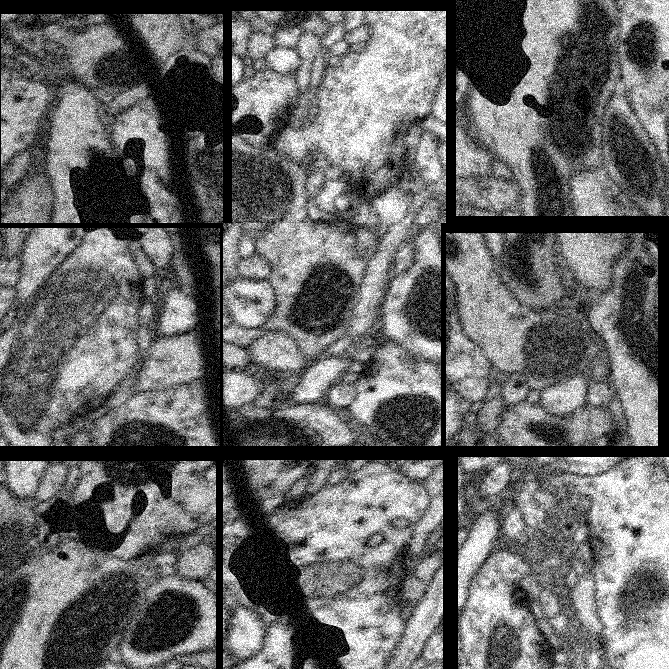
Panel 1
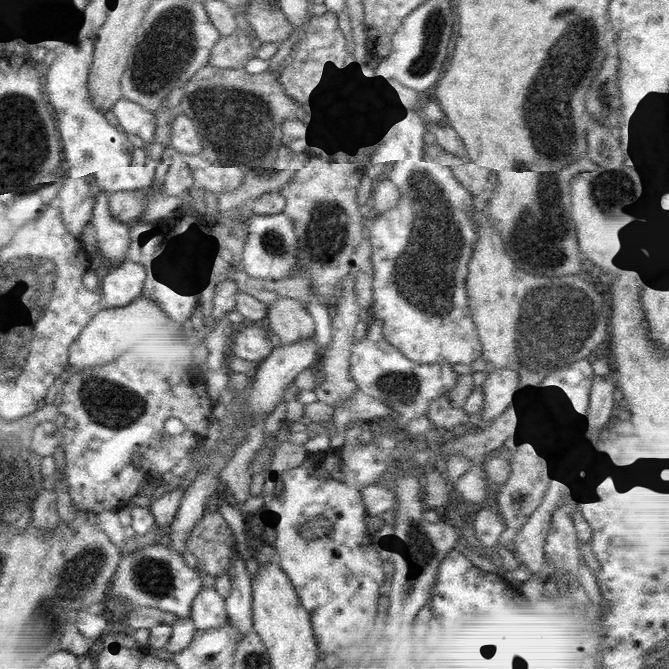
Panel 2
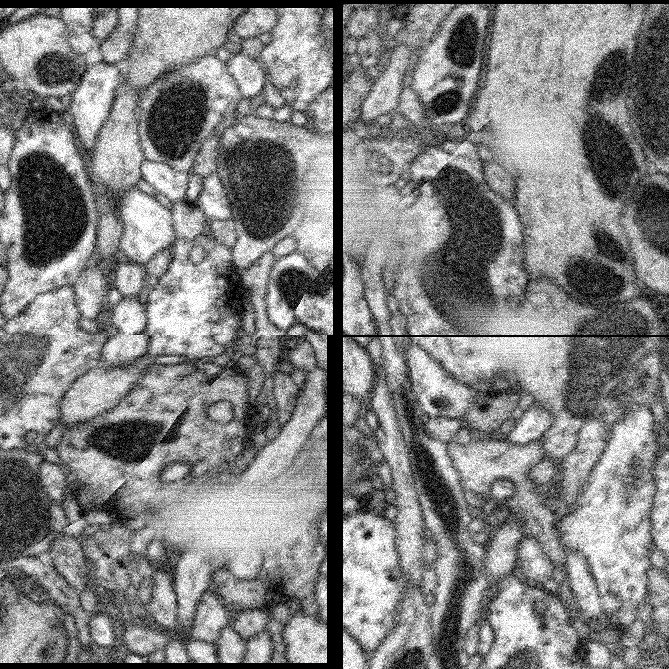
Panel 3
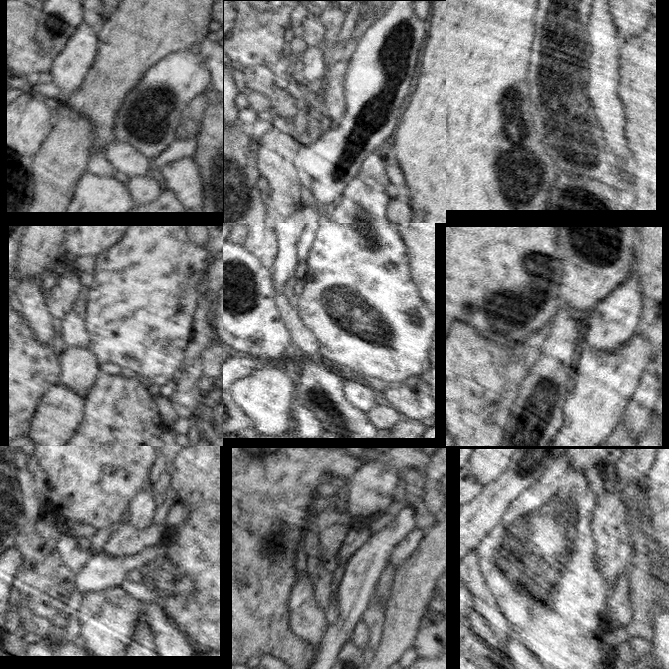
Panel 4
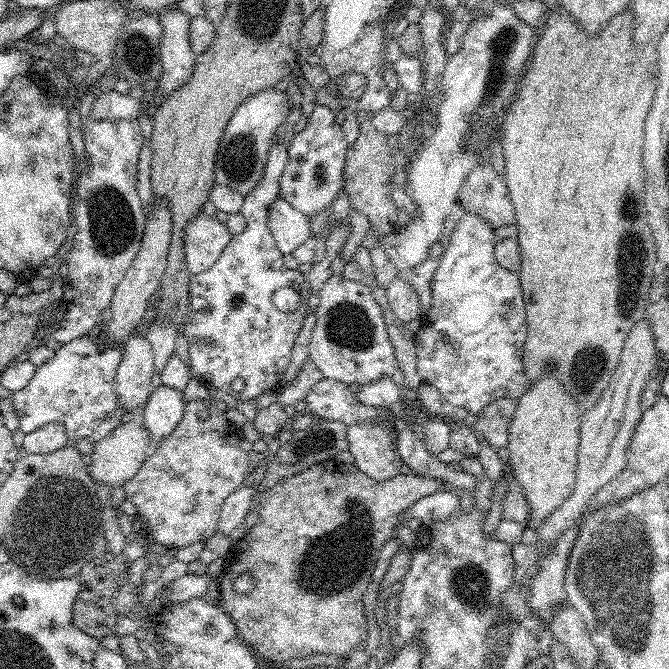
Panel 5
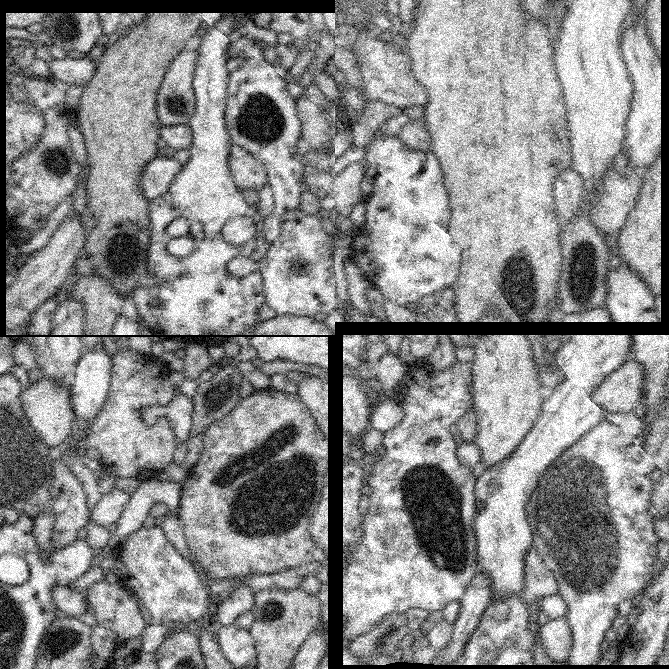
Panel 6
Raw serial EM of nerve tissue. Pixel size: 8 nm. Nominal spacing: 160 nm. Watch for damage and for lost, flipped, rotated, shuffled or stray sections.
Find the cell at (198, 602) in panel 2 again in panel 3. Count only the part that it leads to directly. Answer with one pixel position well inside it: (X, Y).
(231, 651)

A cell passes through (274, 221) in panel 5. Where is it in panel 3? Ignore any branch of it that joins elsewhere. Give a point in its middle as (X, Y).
(213, 200)

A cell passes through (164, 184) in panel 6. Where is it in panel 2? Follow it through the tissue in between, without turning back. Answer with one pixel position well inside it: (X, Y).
(98, 155)

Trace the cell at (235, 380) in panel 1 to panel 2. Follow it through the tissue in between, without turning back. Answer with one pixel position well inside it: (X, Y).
(250, 343)

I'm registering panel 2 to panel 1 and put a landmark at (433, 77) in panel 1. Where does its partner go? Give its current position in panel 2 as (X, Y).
(408, 37)

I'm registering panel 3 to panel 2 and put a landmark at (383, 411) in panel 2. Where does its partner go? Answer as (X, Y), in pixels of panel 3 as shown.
(421, 434)

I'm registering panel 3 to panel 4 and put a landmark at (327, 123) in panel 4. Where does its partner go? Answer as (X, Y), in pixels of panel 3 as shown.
(390, 115)

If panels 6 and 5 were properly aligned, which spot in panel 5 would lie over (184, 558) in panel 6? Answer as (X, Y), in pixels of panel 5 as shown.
(223, 629)

